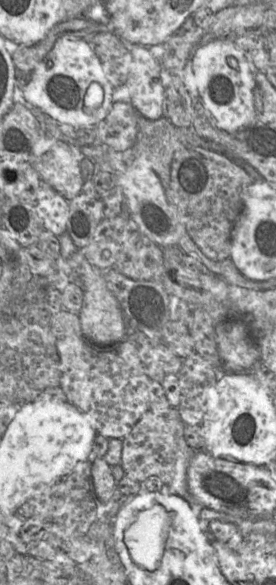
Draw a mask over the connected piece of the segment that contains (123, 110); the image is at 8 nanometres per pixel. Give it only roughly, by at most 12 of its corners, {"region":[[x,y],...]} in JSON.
{"region":[[112,101],[96,125],[96,143],[132,148],[138,115],[131,102]]}

